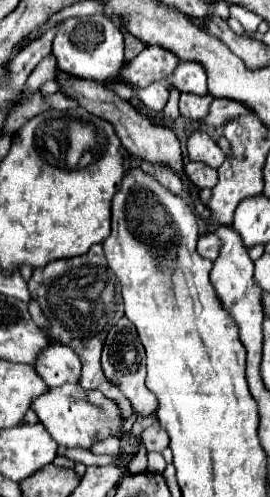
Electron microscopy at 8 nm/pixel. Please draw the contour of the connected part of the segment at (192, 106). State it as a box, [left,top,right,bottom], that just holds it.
[179,93,213,121]

